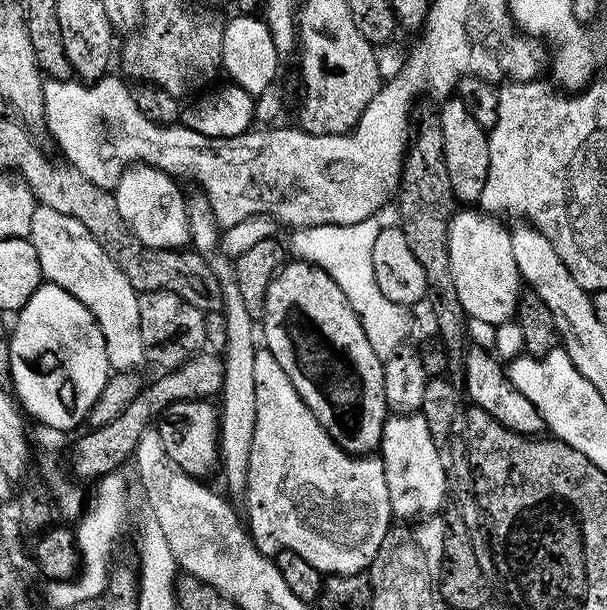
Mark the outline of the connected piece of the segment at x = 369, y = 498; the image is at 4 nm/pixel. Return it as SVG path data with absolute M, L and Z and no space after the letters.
M264 347L258 348L255 355L255 439L251 439L251 463L247 471L243 500L245 500L245 509L249 512L249 517L247 515L248 533L262 553L276 555L284 551L303 555L303 559L307 559L307 563L311 563L311 567L315 567L323 575L365 573L375 559L387 531L395 521L391 507L391 495L387 495L385 464L381 462L380 456L354 455L338 447L335 439L331 439L331 435L327 435L327 431L321 426L319 419L315 419L315 415L311 415L307 403L303 403L303 399L299 395L299 391L295 391L291 379L287 379L287 371L283 371L283 367L279 367L279 363L275 363L275 355L271 355L271 351Z

